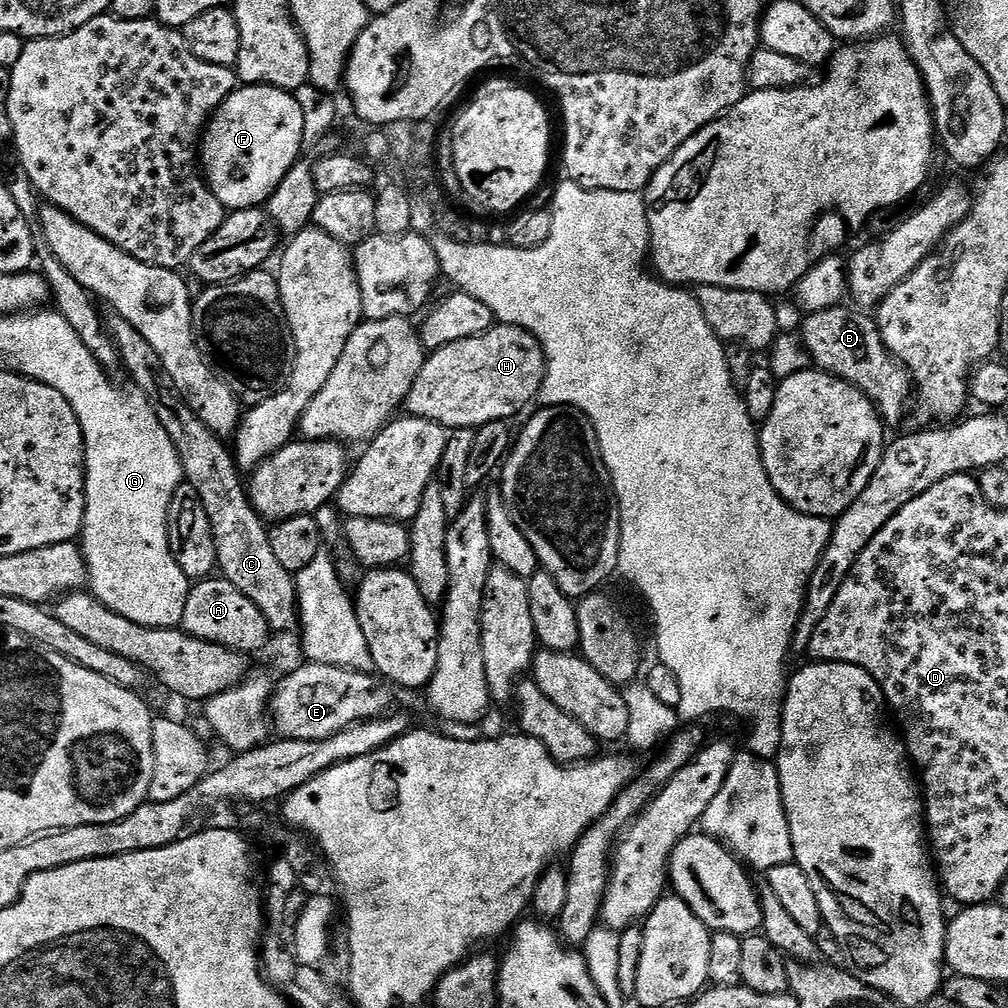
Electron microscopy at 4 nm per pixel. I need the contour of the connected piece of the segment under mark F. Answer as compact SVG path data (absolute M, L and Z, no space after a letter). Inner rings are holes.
M250 84L237 87L235 92L231 92L231 94L225 98L220 109L212 115L212 119L208 121L208 126L202 133L202 172L208 181L208 189L212 191L214 198L218 198L218 202L222 202L222 206L226 210L243 210L245 208L258 208L267 205L268 200L274 194L277 186L282 182L287 172L301 159L302 146L302 109L298 106L298 102L293 96L293 93L282 90L281 88L271 88L265 84Z

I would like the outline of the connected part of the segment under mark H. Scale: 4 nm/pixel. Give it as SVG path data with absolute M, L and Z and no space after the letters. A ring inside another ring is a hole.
M497 323L490 331L474 338L462 338L458 342L450 342L450 346L435 349L425 359L418 378L414 378L414 386L404 399L403 407L407 415L429 420L449 430L477 429L499 420L508 422L511 416L518 415L531 400L539 397L547 365L542 346L532 332L513 324Z

